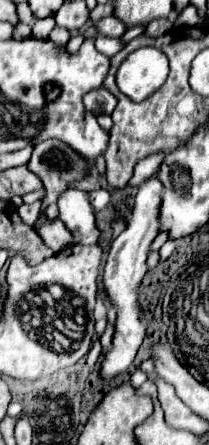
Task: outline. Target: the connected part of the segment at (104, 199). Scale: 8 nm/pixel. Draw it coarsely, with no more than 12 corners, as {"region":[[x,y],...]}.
{"region":[[107,190],[89,192],[95,212],[101,212],[109,204]]}

